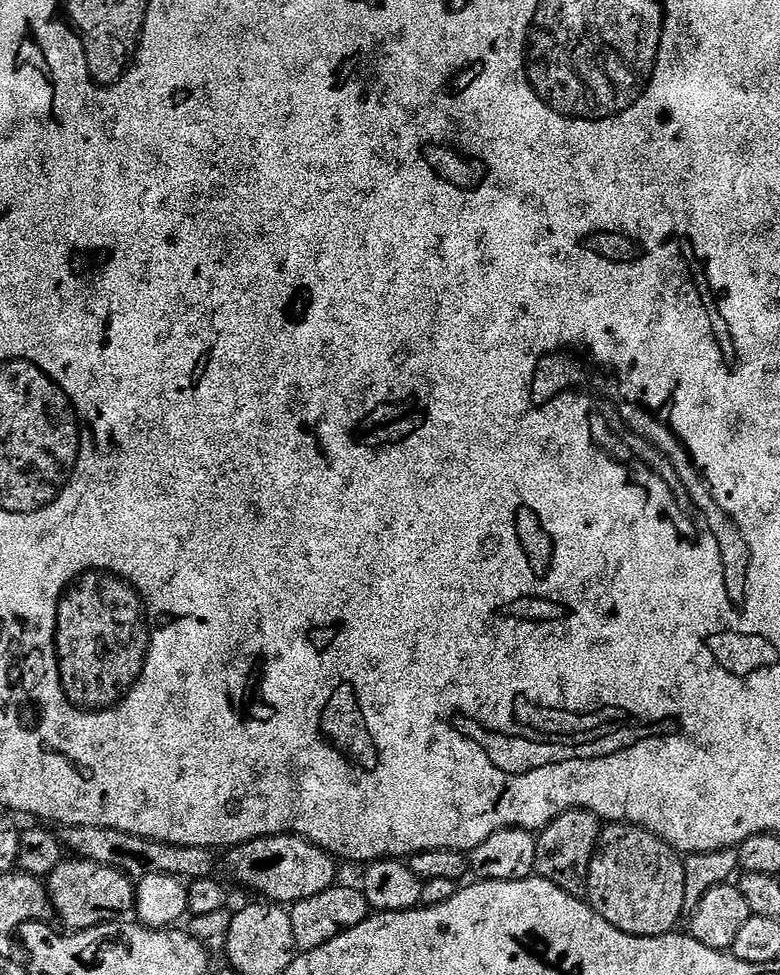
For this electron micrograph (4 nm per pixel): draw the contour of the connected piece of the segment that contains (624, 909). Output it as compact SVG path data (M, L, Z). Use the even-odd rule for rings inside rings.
M620 830L617 836L612 836L608 841L597 847L595 856L588 864L586 877L587 903L597 916L601 916L607 924L614 926L619 932L627 936L639 936L641 938L655 938L669 935L672 928L680 920L680 915L685 915L684 902L684 860L664 841L650 832L643 830Z

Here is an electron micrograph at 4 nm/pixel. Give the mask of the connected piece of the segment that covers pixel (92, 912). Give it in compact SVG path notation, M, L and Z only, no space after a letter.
M68 858L53 870L50 877L50 904L68 930L96 928L100 924L123 921L134 908L134 884L127 876L88 860Z

